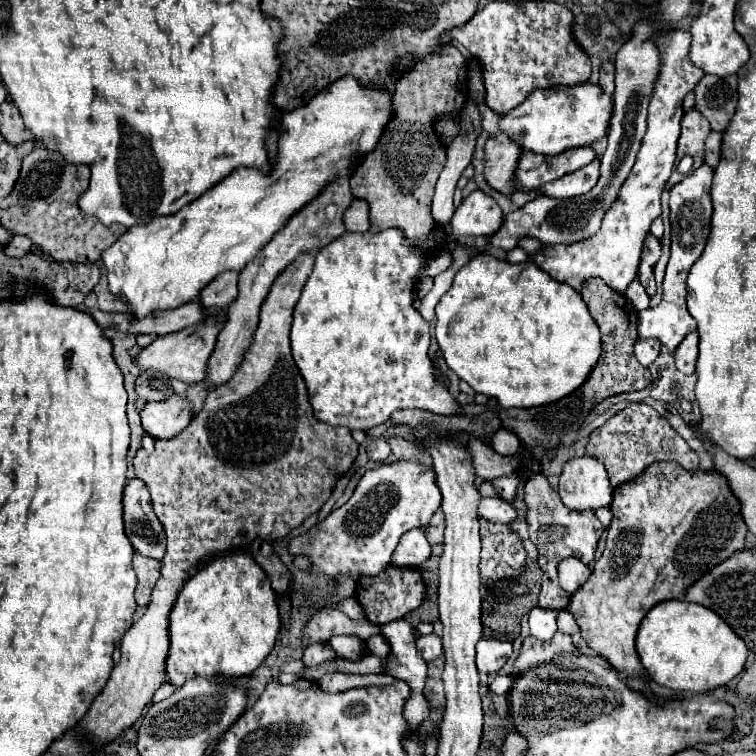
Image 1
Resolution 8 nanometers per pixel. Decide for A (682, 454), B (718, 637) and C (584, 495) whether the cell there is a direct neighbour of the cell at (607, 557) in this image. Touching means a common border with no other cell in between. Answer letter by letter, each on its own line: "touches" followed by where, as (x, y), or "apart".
A: touches (656, 462)
B: touches (637, 631)
C: touches (612, 496)

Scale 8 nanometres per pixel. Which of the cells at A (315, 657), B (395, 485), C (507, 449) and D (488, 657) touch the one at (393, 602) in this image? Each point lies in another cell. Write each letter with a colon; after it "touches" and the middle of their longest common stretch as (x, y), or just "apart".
A: apart
B: touches (374, 574)
C: apart
D: apart

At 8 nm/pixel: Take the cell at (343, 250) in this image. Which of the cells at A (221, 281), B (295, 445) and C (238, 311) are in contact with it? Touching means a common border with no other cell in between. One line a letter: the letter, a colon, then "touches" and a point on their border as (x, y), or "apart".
A: apart
B: touches (295, 363)
C: touches (329, 242)

